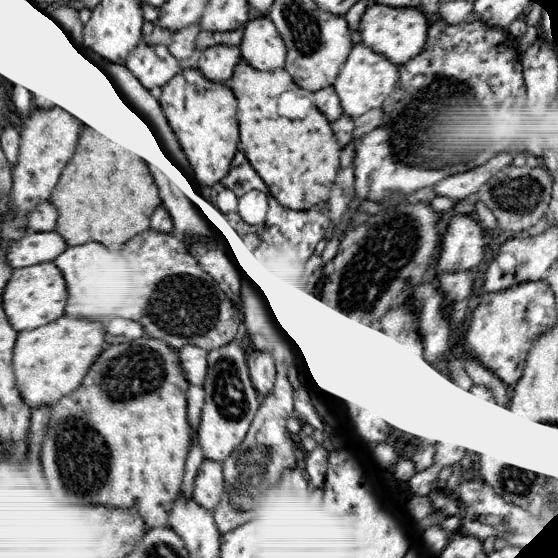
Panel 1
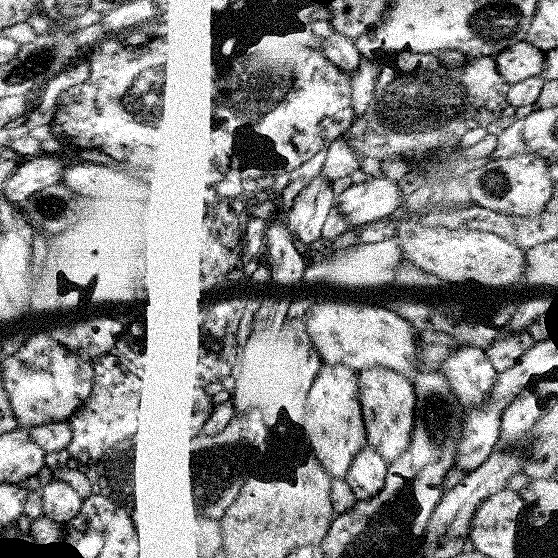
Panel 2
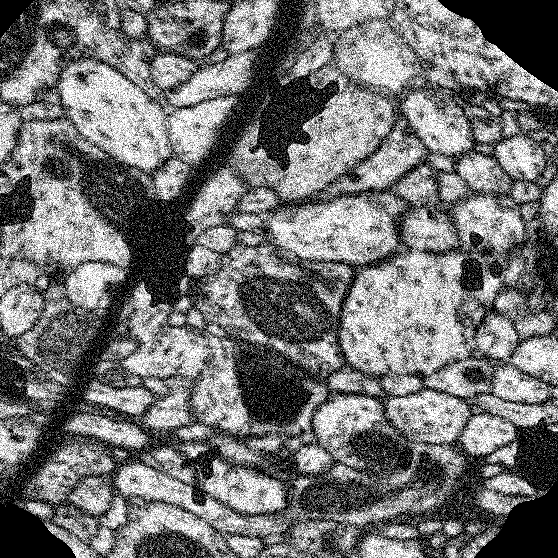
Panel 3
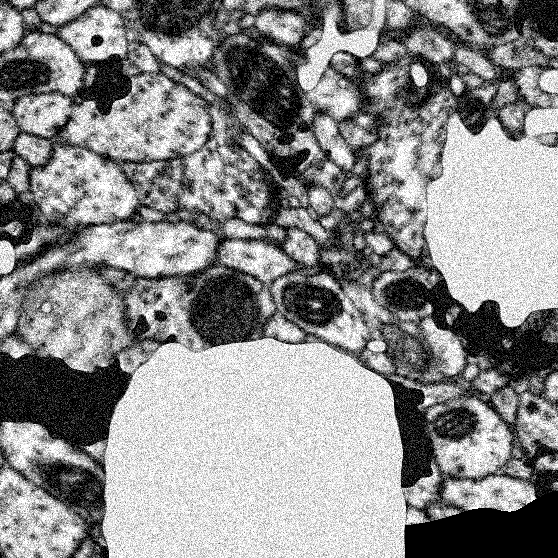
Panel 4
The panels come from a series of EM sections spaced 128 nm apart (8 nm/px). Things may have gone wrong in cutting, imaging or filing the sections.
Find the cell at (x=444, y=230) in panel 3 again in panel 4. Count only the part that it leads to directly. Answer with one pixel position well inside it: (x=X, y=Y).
(x=35, y=148)

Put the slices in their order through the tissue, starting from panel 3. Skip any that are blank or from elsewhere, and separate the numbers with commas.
3, 1, 4, 2

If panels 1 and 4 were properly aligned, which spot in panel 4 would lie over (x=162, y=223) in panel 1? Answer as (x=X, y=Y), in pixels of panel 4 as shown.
(x=135, y=283)

